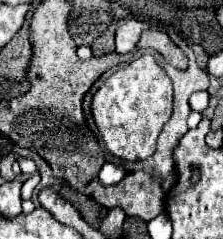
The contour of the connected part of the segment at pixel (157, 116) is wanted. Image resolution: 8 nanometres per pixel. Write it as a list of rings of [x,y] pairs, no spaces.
[[[143,54],[131,64],[119,68],[91,98],[91,114],[105,150],[123,162],[151,158],[157,146],[157,136],[171,116],[171,100],[171,80],[153,56]]]

